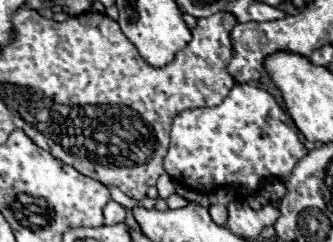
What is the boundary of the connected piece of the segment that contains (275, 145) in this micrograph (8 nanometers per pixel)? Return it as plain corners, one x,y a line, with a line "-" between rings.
235,84
233,92
219,106
193,108
175,116
171,128
171,144
165,156
165,172
179,184
199,192
211,192
211,188
217,186
231,186
241,198
257,192
265,180
277,178
285,182
297,160
307,154
307,148
299,140
297,130
281,116
287,114
279,108
271,94
253,84

